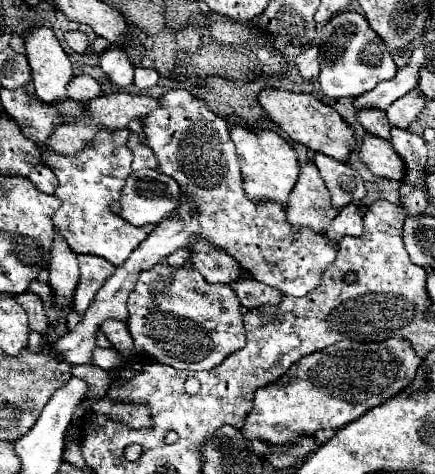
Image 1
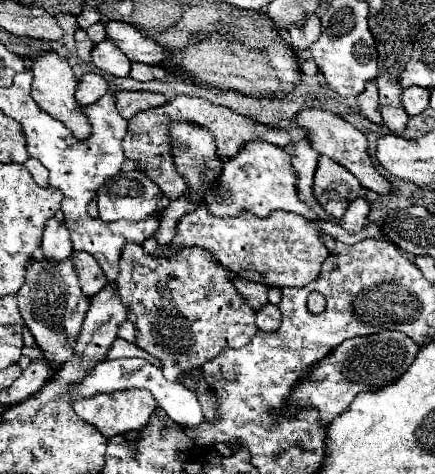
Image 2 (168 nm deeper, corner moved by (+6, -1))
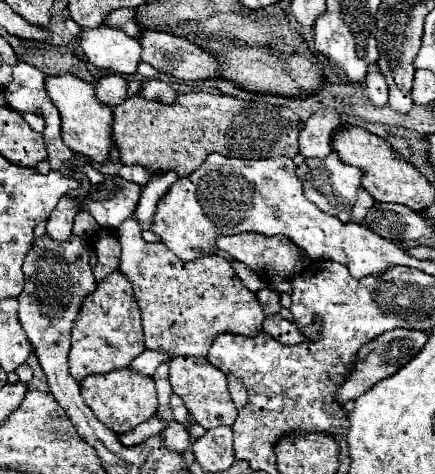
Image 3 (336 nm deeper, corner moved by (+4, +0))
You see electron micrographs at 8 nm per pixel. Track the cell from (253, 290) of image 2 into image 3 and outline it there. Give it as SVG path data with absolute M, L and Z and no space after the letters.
M263 288L257 292L257 300L259 304L263 306L263 312L265 316L273 316L281 310L281 304L279 304L279 292L271 290L271 288Z

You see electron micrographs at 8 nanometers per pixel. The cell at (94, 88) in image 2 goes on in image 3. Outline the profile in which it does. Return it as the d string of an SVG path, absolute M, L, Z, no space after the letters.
M107 74L99 78L95 84L95 96L107 106L117 106L127 100L127 80L117 74Z

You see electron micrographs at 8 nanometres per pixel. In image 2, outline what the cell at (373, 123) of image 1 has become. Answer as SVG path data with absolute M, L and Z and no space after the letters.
M369 81L365 85L365 91L357 97L357 109L375 125L381 125L381 113L379 113L379 103L377 103L377 85L375 81Z

